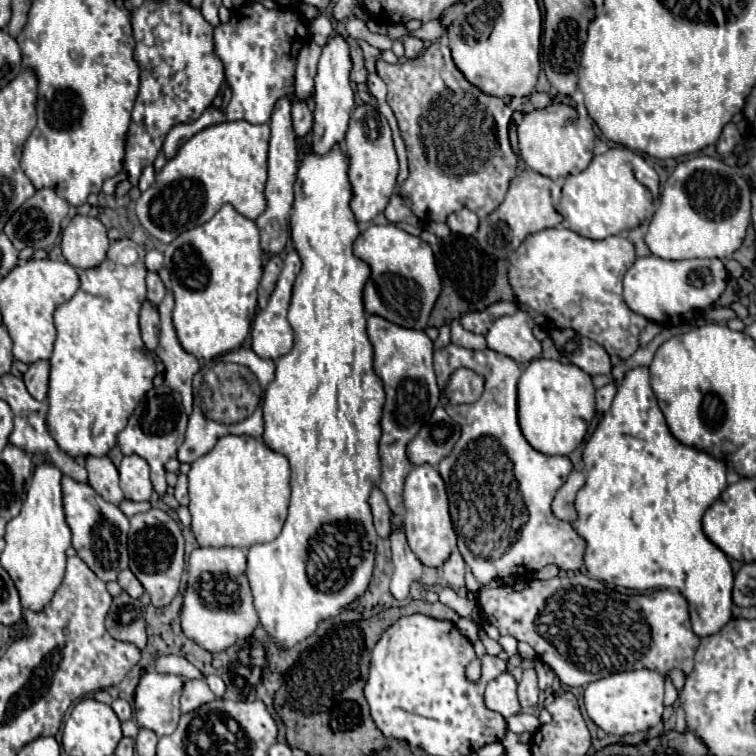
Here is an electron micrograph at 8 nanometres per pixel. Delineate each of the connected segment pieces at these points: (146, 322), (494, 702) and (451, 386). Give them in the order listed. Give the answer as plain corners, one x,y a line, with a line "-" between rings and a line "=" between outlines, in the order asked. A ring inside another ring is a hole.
148,299
142,301
140,329
142,329
142,339
144,339
146,347
150,351
154,351
154,347
158,343
158,337
160,337
160,319
158,319
156,307
152,307
152,303
148,303
=
502,673
494,681
490,681
484,691
484,703
490,711
500,713
502,717
510,717
510,715
520,713
514,677
510,673
=
460,367
450,375
444,395
450,405
458,405
458,403
474,403
476,399
480,399
482,391
484,379
480,379
480,375
476,375
472,369

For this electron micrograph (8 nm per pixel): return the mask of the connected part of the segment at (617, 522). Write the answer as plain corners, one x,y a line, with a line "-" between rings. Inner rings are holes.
648,367
630,369
618,385
610,411
584,447
584,465
588,479
576,495
578,519
572,525
586,541
588,575
636,591
678,589
688,599
694,633
708,637
720,631
732,617
734,573
728,557
704,535
702,515
726,489
726,461
688,447
670,433
650,387

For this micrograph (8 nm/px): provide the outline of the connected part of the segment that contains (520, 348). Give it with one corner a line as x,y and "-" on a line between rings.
518,311
516,315
496,319
486,335
486,341
490,349
508,355
516,363
530,363
542,353
542,347
532,331
532,317
524,315
524,311

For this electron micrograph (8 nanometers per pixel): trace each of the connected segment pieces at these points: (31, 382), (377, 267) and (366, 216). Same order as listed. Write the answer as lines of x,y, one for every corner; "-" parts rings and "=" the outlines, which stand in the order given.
36,361
22,375
24,377
24,383
28,387
28,393
36,401
46,401
46,395
48,395
48,373
50,373
48,361
=
392,223
370,225
354,241
354,255
370,265
370,277
364,287
366,313
406,329
424,331
430,311
440,295
440,277
430,245
=
358,105
352,111
352,119
346,131
346,157
348,157
348,179
352,185
350,209
358,221
374,221
386,209
398,175
398,159
392,143
392,131
386,117
372,105

